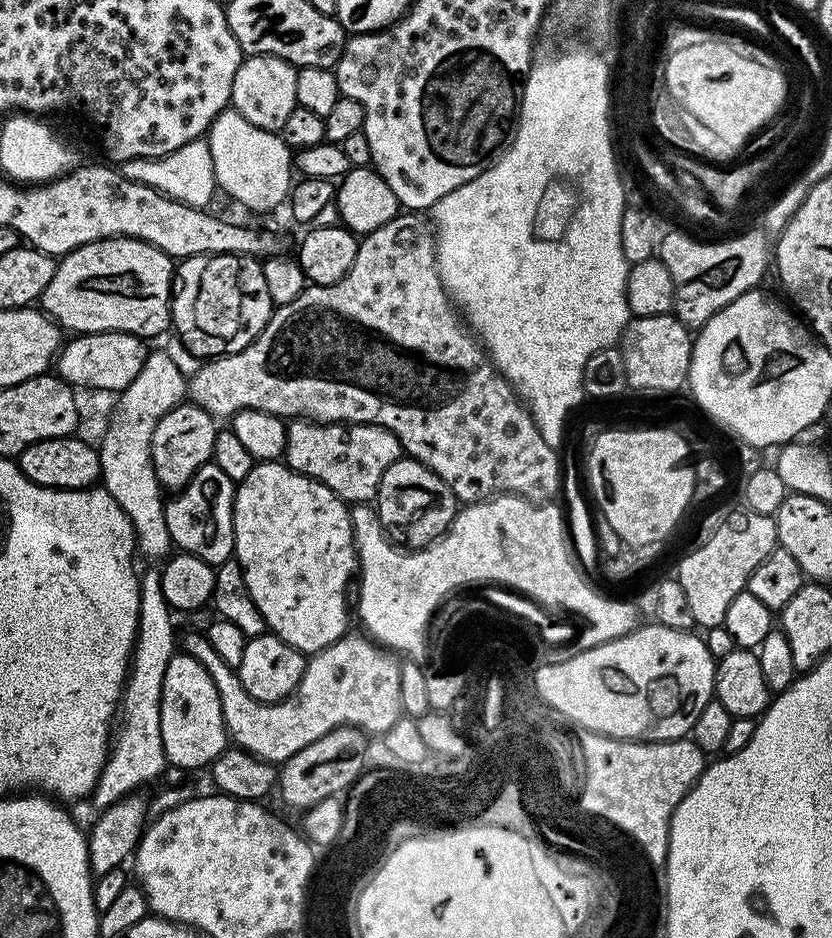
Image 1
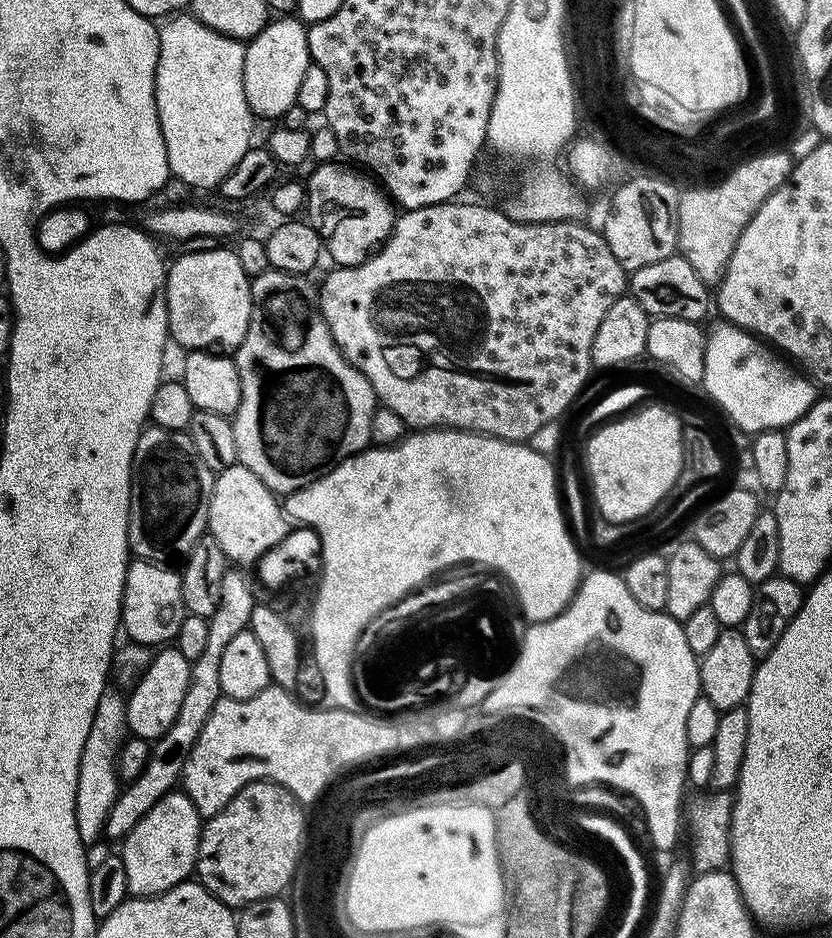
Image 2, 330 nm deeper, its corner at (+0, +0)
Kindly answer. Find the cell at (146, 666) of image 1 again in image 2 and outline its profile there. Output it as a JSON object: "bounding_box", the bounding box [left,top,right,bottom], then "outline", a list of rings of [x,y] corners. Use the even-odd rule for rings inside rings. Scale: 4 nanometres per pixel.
{"bounding_box":[76,691,130,846],"outline":[[[105,691],[104,697],[98,702],[98,710],[94,714],[94,722],[90,726],[90,734],[86,738],[86,746],[82,750],[78,766],[76,817],[78,834],[86,846],[104,836],[104,823],[122,787],[122,781],[116,771],[116,759],[124,741],[130,736],[126,718],[128,706],[125,697],[119,691],[112,691]]]}

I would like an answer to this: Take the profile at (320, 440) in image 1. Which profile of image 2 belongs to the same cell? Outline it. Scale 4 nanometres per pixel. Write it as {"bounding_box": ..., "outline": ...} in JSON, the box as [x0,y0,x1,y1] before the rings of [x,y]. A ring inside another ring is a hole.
{"bounding_box":[231,270,378,494],"outline":[[[269,270],[251,277],[252,285],[252,317],[250,326],[246,330],[246,338],[242,338],[240,347],[234,353],[237,368],[240,370],[240,385],[242,386],[242,398],[236,411],[236,415],[231,417],[232,429],[234,430],[234,442],[238,442],[237,461],[249,468],[258,479],[274,493],[287,494],[296,492],[299,488],[310,486],[325,476],[331,468],[337,468],[346,458],[356,456],[364,451],[370,444],[370,418],[376,412],[378,401],[374,390],[370,386],[368,379],[358,371],[358,369],[345,358],[340,352],[340,348],[334,342],[330,334],[330,326],[324,320],[319,307],[304,292],[312,288],[312,284],[307,275],[295,276],[289,272],[277,272]]]}

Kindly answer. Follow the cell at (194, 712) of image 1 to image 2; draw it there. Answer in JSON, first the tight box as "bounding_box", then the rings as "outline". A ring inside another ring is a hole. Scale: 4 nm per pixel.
{"bounding_box":[126,646,190,741],"outline":[[[164,646],[153,655],[150,670],[142,674],[142,678],[130,689],[126,696],[128,709],[129,733],[137,740],[156,741],[159,736],[170,730],[174,718],[178,718],[178,709],[182,707],[182,697],[190,686],[190,661],[182,658],[175,646]]]}

